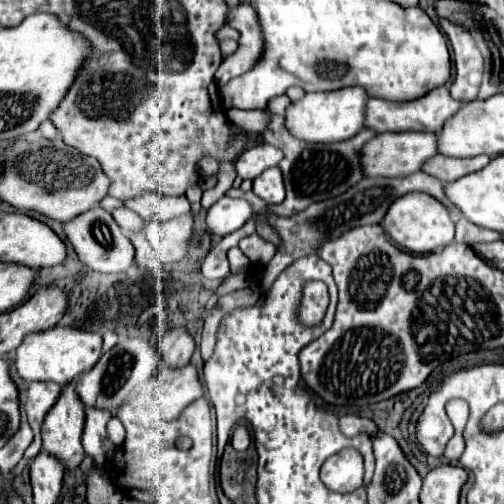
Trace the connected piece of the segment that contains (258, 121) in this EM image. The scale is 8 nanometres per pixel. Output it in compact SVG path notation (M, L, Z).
M230 109L226 115L232 123L240 125L242 129L246 129L250 133L260 133L268 123L266 113L261 110Z

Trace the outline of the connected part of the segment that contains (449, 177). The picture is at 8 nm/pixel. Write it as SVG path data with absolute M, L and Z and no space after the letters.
M436 155L436 157L432 157L432 161L424 161L422 171L444 183L452 183L472 171L480 171L482 167L488 165L488 161L490 161L488 155L478 155L478 157L470 157L470 159L454 159L454 157Z

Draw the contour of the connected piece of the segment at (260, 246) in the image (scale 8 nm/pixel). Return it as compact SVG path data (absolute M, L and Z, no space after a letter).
M252 233L252 235L244 237L244 239L238 243L238 247L242 249L242 253L244 253L254 265L262 265L262 267L264 267L264 265L274 257L274 253L276 253L276 247L274 247L272 243L268 243L268 241L264 241L264 239L260 239L258 233Z

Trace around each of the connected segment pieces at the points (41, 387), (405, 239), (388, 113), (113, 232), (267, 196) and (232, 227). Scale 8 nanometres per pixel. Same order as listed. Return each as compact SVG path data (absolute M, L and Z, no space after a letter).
M48 381L48 383L30 383L28 385L28 391L26 391L28 393L26 413L28 413L28 423L30 423L32 431L34 431L34 441L24 453L26 459L34 459L40 453L40 449L42 449L40 425L42 425L44 415L48 413L48 409L56 403L60 391L62 391L62 387L60 385L52 385L52 381Z
M406 193L404 197L398 197L390 205L382 225L392 241L412 253L430 253L454 241L454 221L450 219L448 207L426 193Z
M438 87L420 99L404 101L404 103L384 101L384 99L368 99L366 115L364 115L364 127L376 129L376 133L384 133L384 131L428 131L428 133L436 133L436 129L440 131L444 121L450 119L460 109L460 105L462 103L452 99L452 95L448 93L446 87Z
M96 205L96 207L88 209L88 213L82 213L80 217L74 217L72 221L62 223L62 227L64 227L64 233L66 233L68 241L72 243L78 259L84 265L88 265L90 269L100 271L100 273L122 273L132 265L134 247L132 247L130 239L118 227L114 217L110 215L110 211Z
M272 167L272 169L266 169L264 173L260 173L260 177L254 179L252 191L270 205L282 203L284 201L284 181L282 181L280 169Z
M222 197L208 209L206 225L212 235L224 237L224 235L240 229L250 217L252 217L252 207L246 199Z

